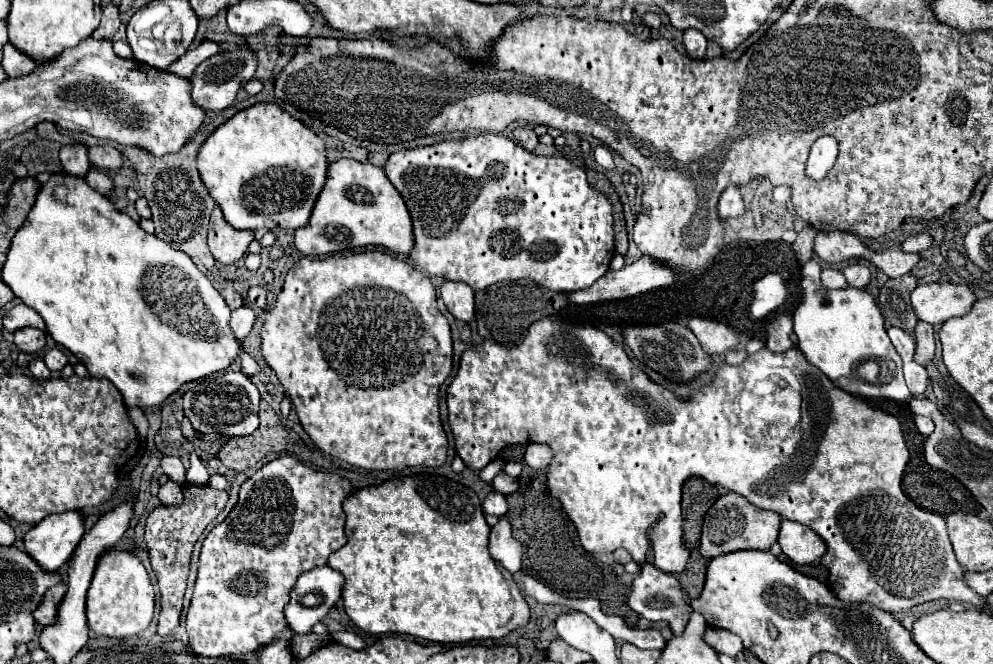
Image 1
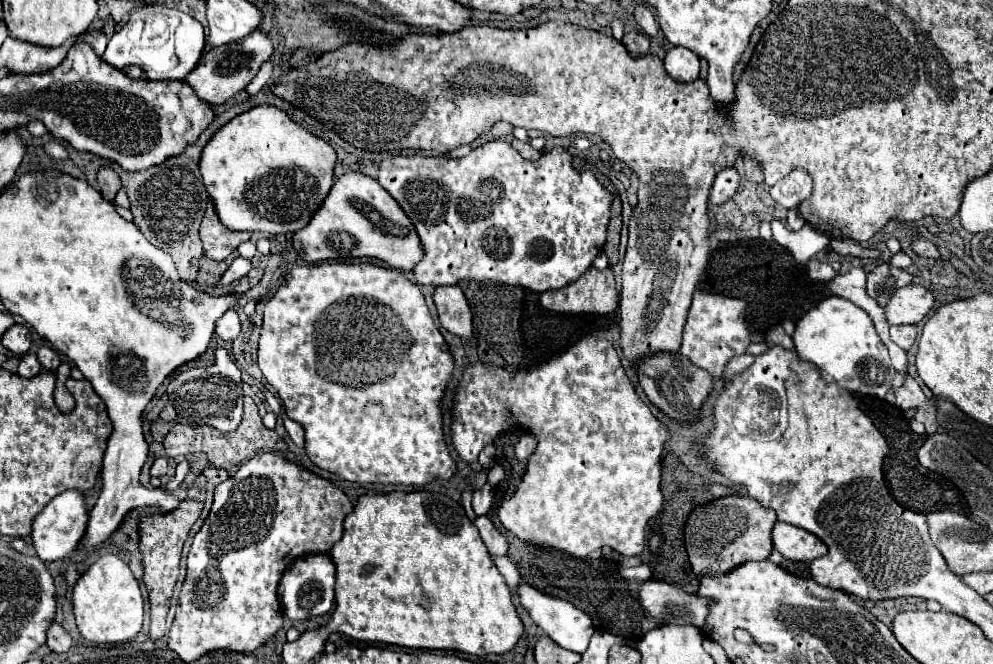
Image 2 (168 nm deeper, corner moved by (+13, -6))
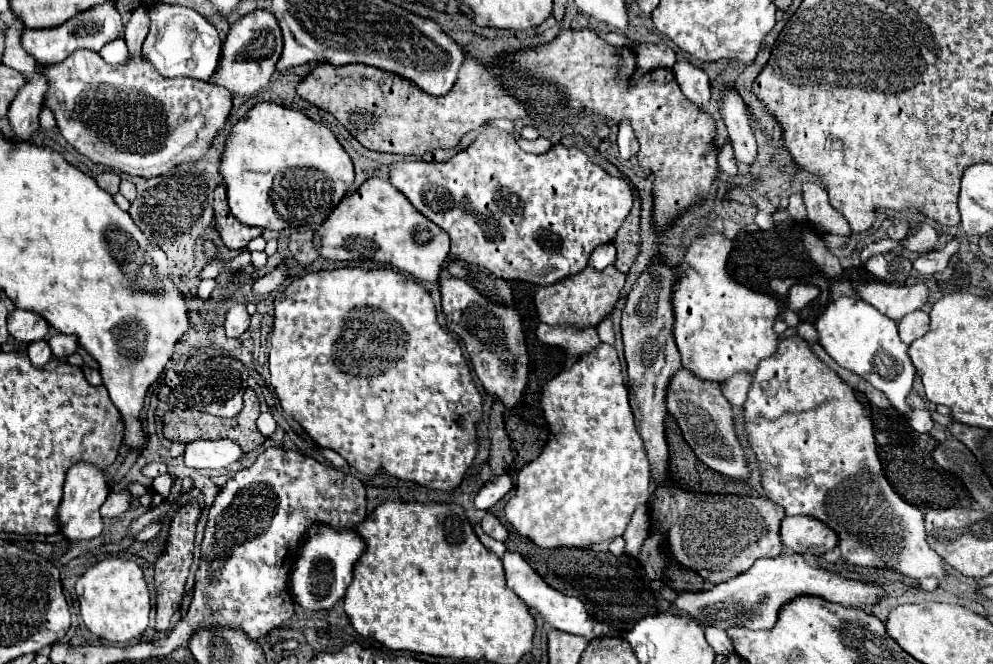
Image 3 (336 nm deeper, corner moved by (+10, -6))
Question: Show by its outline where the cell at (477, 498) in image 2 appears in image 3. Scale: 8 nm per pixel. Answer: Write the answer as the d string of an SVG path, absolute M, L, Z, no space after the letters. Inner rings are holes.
M502 474L502 476L494 476L492 480L488 480L482 488L480 488L480 492L478 492L478 496L476 496L476 506L480 508L480 510L488 510L488 508L492 508L498 500L502 500L510 490L512 490L512 478L508 476L508 474Z

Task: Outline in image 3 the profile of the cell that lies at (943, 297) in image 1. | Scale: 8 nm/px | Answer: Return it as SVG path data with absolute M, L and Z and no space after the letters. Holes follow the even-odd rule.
M852 282L856 294L878 308L892 320L900 320L908 312L920 310L928 300L928 288L924 284L884 284L884 282Z

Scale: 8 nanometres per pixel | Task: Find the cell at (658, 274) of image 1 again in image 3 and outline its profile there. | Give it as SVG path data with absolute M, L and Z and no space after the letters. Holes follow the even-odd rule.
M608 266L604 270L586 268L570 278L564 278L562 282L540 286L534 294L534 304L538 312L538 320L546 324L572 324L576 328L584 326L596 326L600 320L604 320L620 300L620 292L626 284L626 276L616 270L614 266Z

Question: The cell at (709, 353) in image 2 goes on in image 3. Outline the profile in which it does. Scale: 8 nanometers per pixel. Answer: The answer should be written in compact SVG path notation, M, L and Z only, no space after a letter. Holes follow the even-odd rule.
M708 232L702 236L696 236L690 246L686 248L686 254L682 262L676 266L676 278L680 278L674 284L672 290L672 308L674 308L674 340L678 346L678 352L682 356L682 368L694 372L696 378L718 382L722 384L730 376L738 372L746 372L754 376L754 370L758 368L758 362L772 356L774 350L778 350L780 336L774 332L774 322L780 312L780 304L774 296L756 292L740 282L736 282L728 274L728 256L734 248L734 242L726 238L724 234Z

